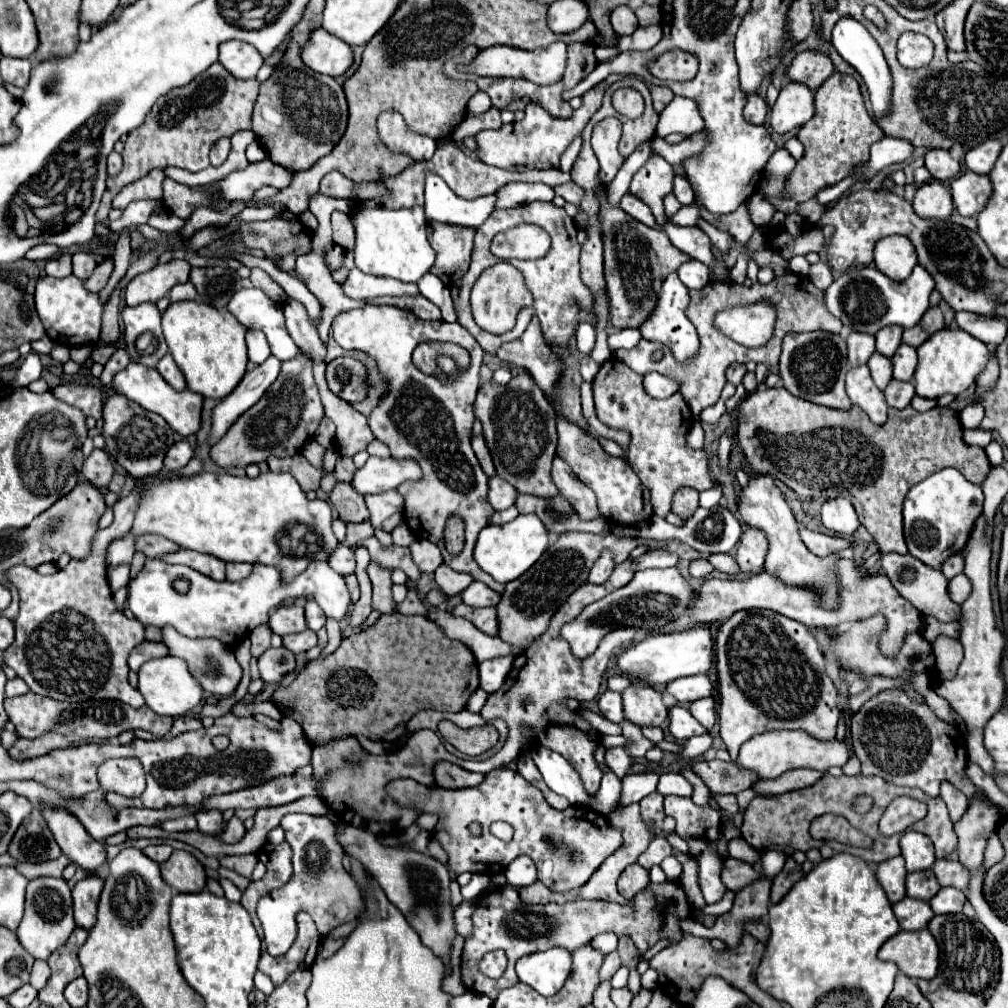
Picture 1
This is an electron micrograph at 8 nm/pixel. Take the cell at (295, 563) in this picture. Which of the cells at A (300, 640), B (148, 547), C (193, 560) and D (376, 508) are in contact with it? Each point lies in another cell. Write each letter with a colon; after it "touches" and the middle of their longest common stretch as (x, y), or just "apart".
A: apart
B: touches (157, 534)
C: touches (203, 552)
D: apart

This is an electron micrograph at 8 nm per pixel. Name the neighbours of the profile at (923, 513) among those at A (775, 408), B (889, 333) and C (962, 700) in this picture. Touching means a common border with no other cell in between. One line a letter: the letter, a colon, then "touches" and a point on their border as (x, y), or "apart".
A: touches (923, 480)
B: apart
C: touches (969, 533)

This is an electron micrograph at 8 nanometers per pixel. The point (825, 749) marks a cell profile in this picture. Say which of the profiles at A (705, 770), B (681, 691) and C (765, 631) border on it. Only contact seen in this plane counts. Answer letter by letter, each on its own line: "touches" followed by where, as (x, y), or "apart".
A: touches (748, 769)
B: apart
C: touches (783, 729)

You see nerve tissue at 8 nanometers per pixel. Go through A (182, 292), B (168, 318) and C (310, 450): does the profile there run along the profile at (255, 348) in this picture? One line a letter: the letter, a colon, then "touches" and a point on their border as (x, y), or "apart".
A: apart
B: touches (246, 347)
C: apart

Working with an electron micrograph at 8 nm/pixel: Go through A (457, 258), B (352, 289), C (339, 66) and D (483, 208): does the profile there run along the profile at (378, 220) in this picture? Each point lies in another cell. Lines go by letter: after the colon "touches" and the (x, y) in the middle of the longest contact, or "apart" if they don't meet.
A: touches (435, 256)
B: touches (384, 277)
C: apart
D: touches (424, 212)

